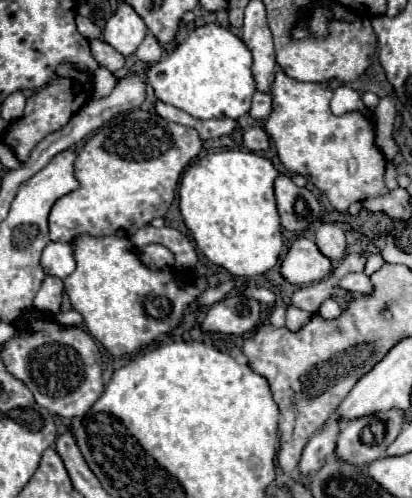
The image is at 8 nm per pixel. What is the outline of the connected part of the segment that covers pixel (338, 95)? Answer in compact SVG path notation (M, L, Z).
M339 86L337 90L333 91L331 112L336 116L340 116L345 112L353 112L353 110L365 110L361 96L349 86Z

